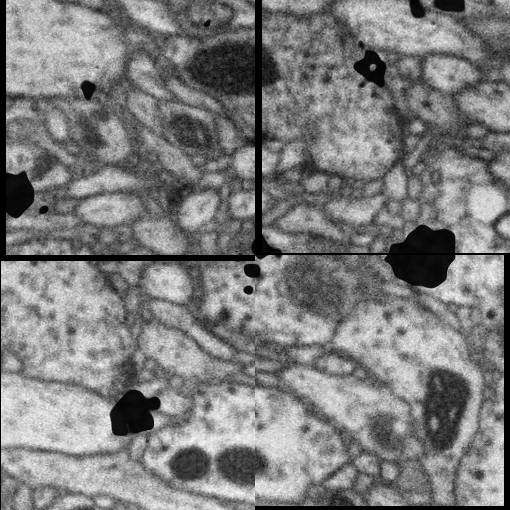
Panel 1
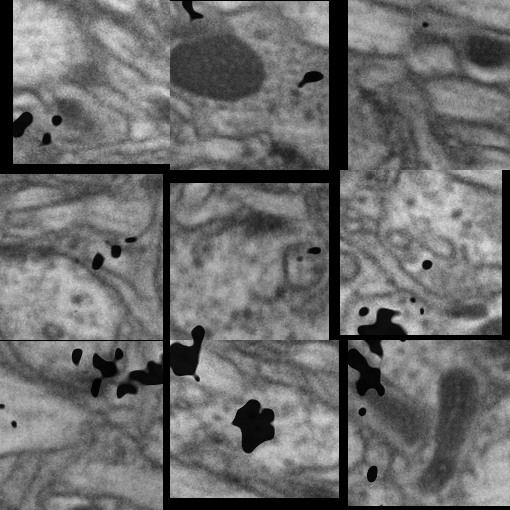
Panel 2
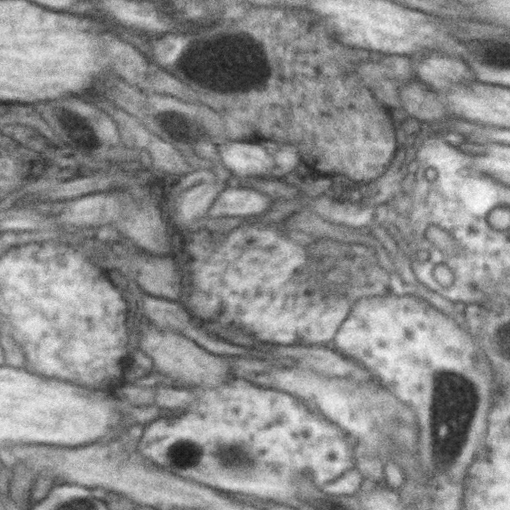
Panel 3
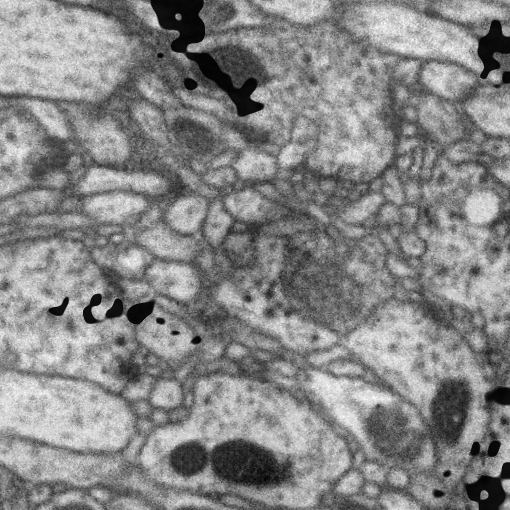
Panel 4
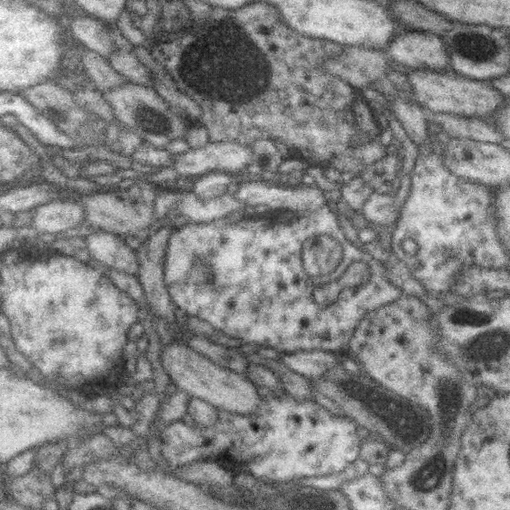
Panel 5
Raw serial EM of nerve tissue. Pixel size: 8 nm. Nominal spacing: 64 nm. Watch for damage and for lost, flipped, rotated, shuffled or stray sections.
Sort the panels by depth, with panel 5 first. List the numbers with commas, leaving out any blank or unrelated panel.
5, 2, 3, 1, 4

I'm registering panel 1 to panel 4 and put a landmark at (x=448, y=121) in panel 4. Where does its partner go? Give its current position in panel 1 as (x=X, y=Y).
(x=454, y=118)

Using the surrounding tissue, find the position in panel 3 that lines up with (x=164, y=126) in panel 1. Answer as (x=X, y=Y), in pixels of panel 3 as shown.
(x=157, y=123)

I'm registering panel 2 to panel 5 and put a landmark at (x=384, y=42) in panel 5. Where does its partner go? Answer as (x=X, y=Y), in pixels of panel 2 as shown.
(x=393, y=47)

